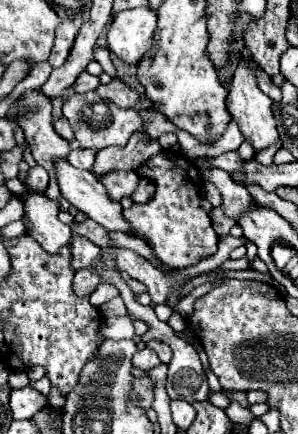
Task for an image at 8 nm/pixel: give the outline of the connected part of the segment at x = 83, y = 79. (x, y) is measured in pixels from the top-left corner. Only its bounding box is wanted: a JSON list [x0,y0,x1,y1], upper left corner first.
[72,71,100,93]

